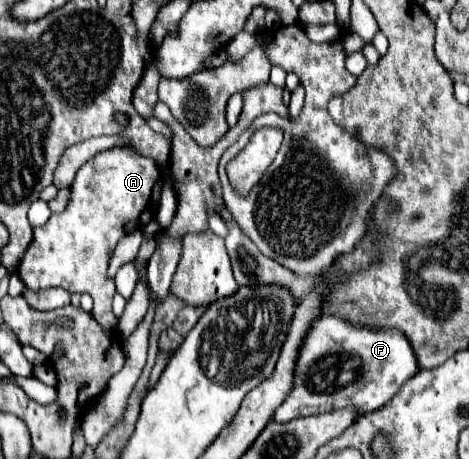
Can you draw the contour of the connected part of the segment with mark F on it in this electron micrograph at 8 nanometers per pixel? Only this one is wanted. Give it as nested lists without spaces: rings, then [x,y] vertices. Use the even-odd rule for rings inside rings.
[[[334,315],[316,319],[300,351],[292,395],[278,407],[274,421],[286,423],[346,407],[356,407],[356,417],[364,417],[390,403],[398,389],[418,371],[416,353],[402,331],[360,327]]]

